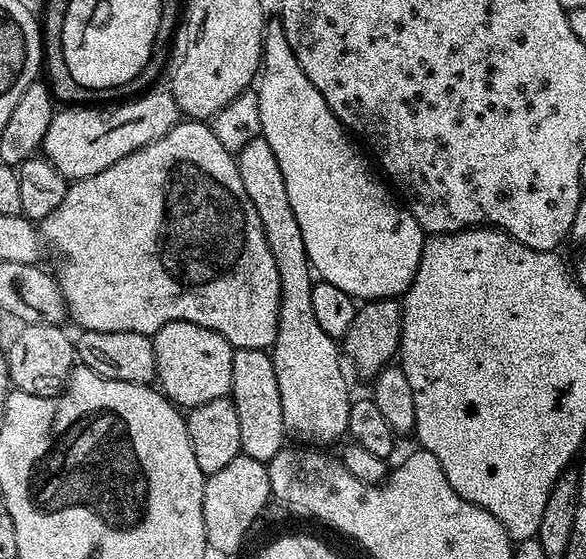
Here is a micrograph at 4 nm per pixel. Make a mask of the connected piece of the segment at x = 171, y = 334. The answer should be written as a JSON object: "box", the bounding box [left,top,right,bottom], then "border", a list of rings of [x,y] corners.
{"box":[152,321,233,411],"border":[[[172,321],[152,334],[155,347],[156,384],[162,393],[182,410],[188,411],[211,399],[232,394],[231,359],[233,346],[223,335],[207,327],[199,327],[186,321]]]}

